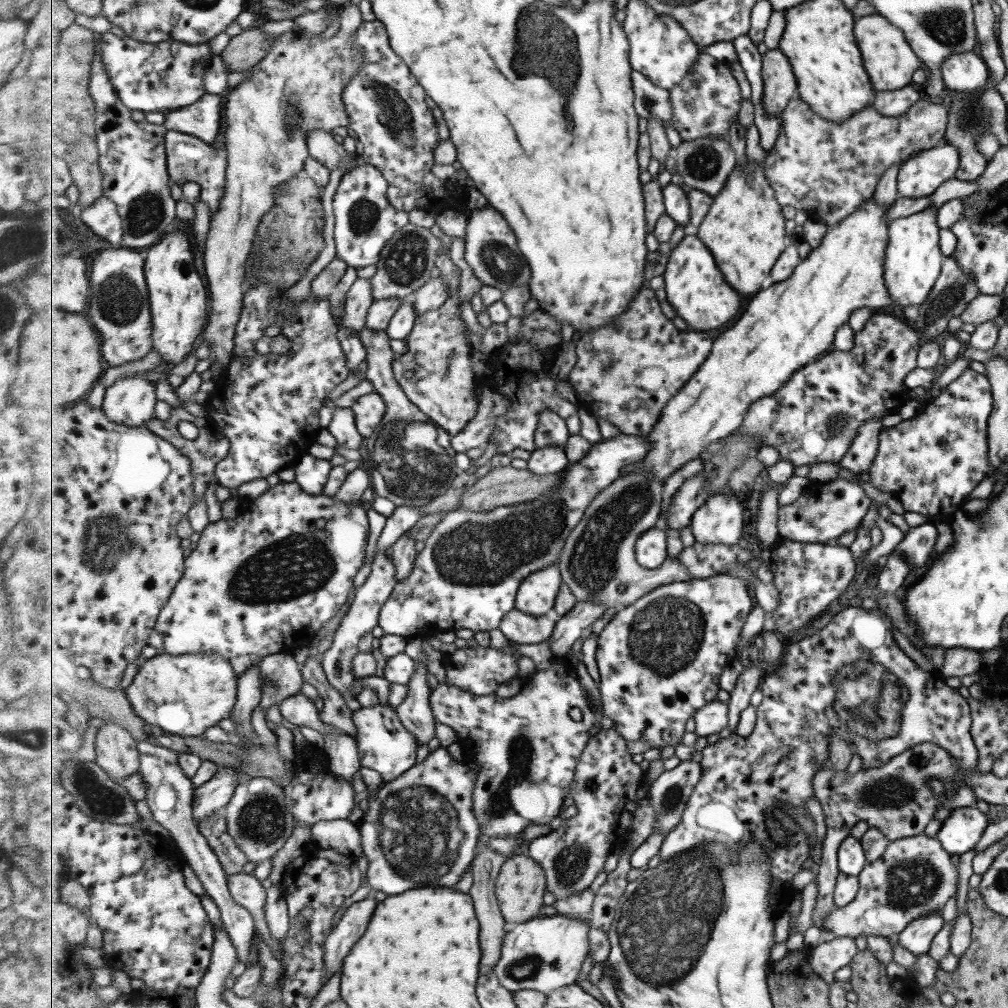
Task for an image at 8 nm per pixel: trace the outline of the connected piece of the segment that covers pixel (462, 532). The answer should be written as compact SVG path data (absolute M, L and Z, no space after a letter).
M621 433L612 439L593 445L592 452L589 452L581 462L569 464L568 468L563 471L565 474L563 474L563 477L560 480L558 490L544 494L543 498L516 505L499 506L499 508L490 510L489 512L473 512L468 511L467 509L447 511L444 514L444 517L437 523L431 536L427 538L424 549L417 555L411 576L409 576L409 578L405 577L405 580L401 580L397 583L389 600L384 604L384 608L381 609L379 626L387 634L398 634L399 636L406 636L411 639L427 639L430 636L438 636L444 631L456 631L461 630L461 628L468 628L473 632L495 630L495 628L499 629L504 616L516 609L515 598L518 595L521 583L534 572L549 568L552 564L556 564L560 561L563 547L565 546L565 543L567 543L569 535L571 535L571 532L573 532L573 530L580 524L581 520L584 519L589 505L600 495L600 491L604 491L608 486L615 483L617 479L621 478L621 468L623 468L623 466L639 463L641 460L645 460L645 458L649 456L649 450L651 450L652 447L650 443L651 441L647 439L647 436L633 436Z

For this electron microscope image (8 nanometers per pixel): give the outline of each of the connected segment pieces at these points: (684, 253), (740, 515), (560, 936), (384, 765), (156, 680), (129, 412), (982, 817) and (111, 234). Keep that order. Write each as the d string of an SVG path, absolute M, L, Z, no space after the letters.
M693 232L687 233L678 246L672 248L663 277L667 301L673 304L673 308L681 318L687 320L690 330L721 328L741 312L741 304L743 304L741 294L725 282L725 276L719 270L713 254L709 252L701 237Z
M716 494L692 518L692 534L701 545L739 545L745 528L746 496Z
M559 914L539 916L519 923L511 933L506 934L502 957L493 971L507 990L541 990L549 995L558 988L575 984L583 962L589 956L589 931L589 921L575 920Z
M388 704L369 708L362 706L361 710L354 712L354 721L357 725L355 738L362 766L376 770L385 783L398 779L417 762L418 740L403 724L397 709L398 707Z
M161 653L139 666L125 692L138 717L179 737L202 736L208 726L232 718L238 699L239 676L220 653L173 656Z
M136 373L117 379L108 388L102 410L115 424L143 428L149 420L155 420L155 404L155 382L147 380L143 373Z
M974 805L952 809L940 824L937 842L945 852L959 856L976 846L987 821L986 814Z
M101 197L95 204L77 213L78 219L93 233L109 242L113 247L123 245L125 236L118 207L109 197Z

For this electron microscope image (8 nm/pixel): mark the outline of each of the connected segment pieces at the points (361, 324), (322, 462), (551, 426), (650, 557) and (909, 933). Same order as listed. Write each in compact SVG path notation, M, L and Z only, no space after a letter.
M357 278L350 286L345 299L345 311L341 325L357 333L366 328L367 317L374 303L371 279Z
M305 455L300 463L294 466L296 470L296 481L310 495L323 495L325 485L332 475L333 468L333 464L329 460Z
M551 409L541 412L536 433L538 449L549 446L566 446L570 438L571 434L565 419L557 415L557 412L551 411Z
M658 526L643 532L635 542L635 558L640 566L653 570L667 560L667 532Z
M931 912L927 916L911 920L903 931L897 934L897 944L915 956L925 954L935 934L941 931L943 923L940 912Z

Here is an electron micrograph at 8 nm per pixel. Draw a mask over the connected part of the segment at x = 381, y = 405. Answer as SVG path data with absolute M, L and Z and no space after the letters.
M375 391L359 397L352 406L359 433L367 438L375 432L375 428L383 422L387 408L385 400Z

